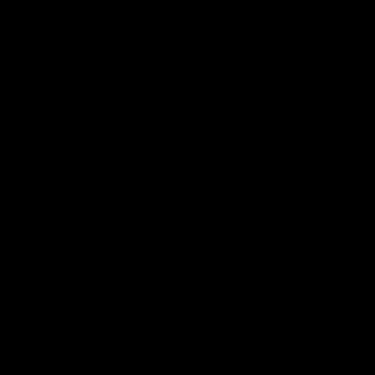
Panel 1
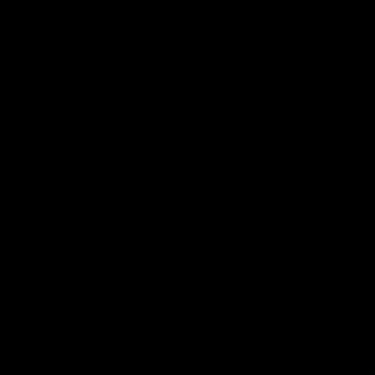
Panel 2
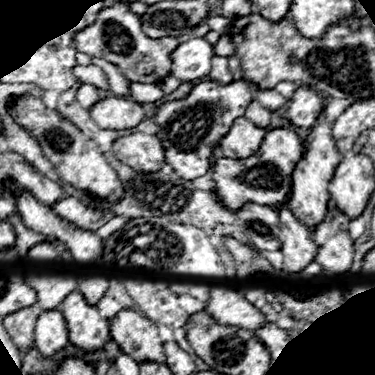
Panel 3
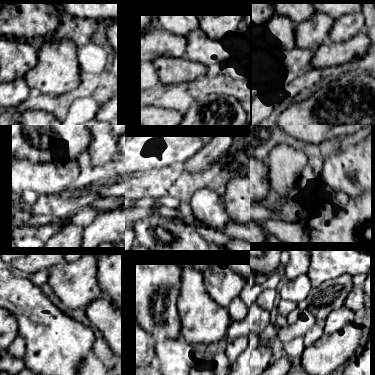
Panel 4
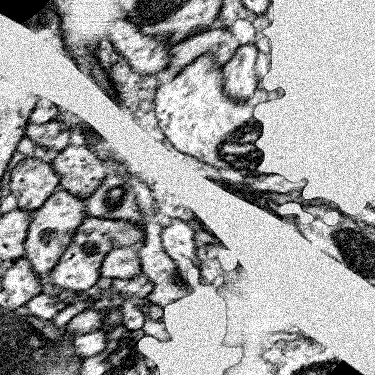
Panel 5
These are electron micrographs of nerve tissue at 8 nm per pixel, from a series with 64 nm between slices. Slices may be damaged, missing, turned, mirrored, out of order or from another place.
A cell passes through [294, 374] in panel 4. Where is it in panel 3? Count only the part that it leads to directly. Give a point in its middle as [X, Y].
[316, 4]

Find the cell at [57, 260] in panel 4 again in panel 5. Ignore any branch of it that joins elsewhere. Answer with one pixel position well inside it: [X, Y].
[52, 135]

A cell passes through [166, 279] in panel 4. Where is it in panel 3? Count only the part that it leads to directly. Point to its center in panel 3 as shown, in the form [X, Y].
[310, 189]

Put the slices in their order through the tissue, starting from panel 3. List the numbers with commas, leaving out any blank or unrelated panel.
3, 5, 4

